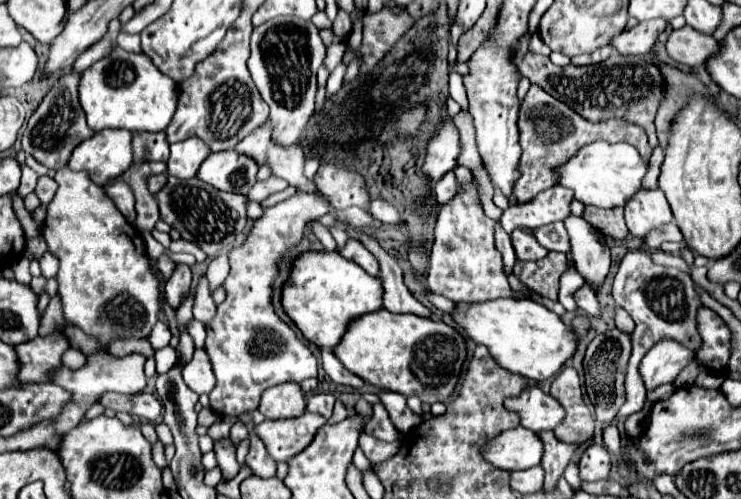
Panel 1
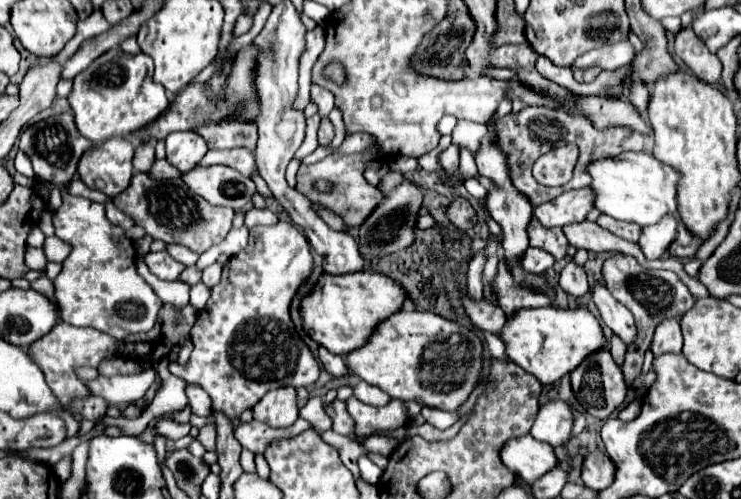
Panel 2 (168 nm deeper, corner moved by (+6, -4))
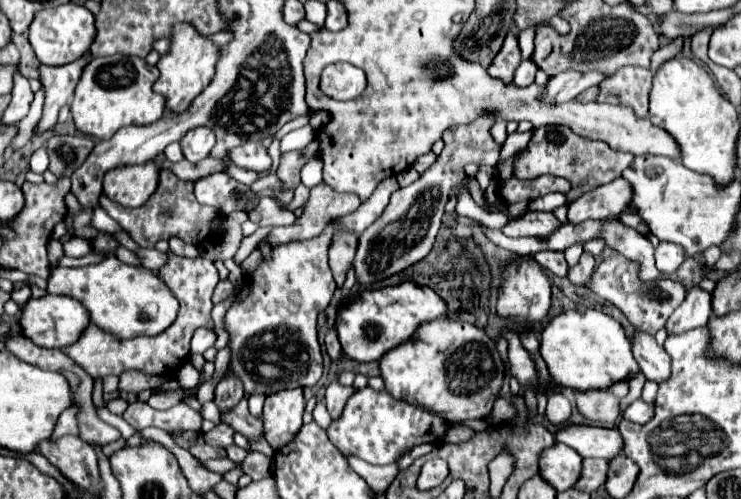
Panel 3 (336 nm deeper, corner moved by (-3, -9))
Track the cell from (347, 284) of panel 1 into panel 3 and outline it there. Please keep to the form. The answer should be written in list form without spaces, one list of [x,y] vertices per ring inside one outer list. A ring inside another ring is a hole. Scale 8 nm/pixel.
[[[403,282],[381,290],[365,290],[361,296],[337,312],[337,334],[343,354],[357,362],[375,362],[393,346],[409,340],[423,322],[431,322],[447,314],[447,304],[429,286]]]

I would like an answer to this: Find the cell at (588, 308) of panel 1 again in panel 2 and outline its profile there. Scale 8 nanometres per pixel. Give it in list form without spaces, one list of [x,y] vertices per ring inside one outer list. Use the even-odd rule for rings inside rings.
[[[568,263],[560,273],[560,287],[572,297],[586,295],[590,291],[586,271],[574,263]]]

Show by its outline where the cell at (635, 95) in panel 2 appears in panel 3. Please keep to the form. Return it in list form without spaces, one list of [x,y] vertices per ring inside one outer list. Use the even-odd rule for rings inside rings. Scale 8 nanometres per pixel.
[[[673,38],[673,40],[669,40],[667,44],[663,44],[663,46],[651,56],[651,72],[655,72],[665,60],[675,58],[675,56],[681,52],[681,48],[683,48],[683,40],[685,40],[685,38]]]

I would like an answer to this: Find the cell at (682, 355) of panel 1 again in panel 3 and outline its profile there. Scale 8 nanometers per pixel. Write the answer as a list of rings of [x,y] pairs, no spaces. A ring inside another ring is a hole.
[[[691,286],[683,304],[667,320],[667,332],[681,334],[685,330],[705,326],[711,312],[711,294],[699,286]]]

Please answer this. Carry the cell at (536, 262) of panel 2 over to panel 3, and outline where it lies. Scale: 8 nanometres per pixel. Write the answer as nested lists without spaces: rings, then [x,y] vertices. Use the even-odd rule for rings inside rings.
[[[537,252],[533,258],[541,268],[549,270],[551,274],[567,276],[567,260],[563,252]]]

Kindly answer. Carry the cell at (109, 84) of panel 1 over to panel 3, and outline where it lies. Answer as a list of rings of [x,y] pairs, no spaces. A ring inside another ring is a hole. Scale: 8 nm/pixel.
[[[115,54],[115,58],[91,58],[83,68],[71,102],[75,128],[97,140],[109,140],[123,126],[147,126],[157,122],[165,114],[165,98],[153,92],[157,78],[159,70],[137,56]]]

